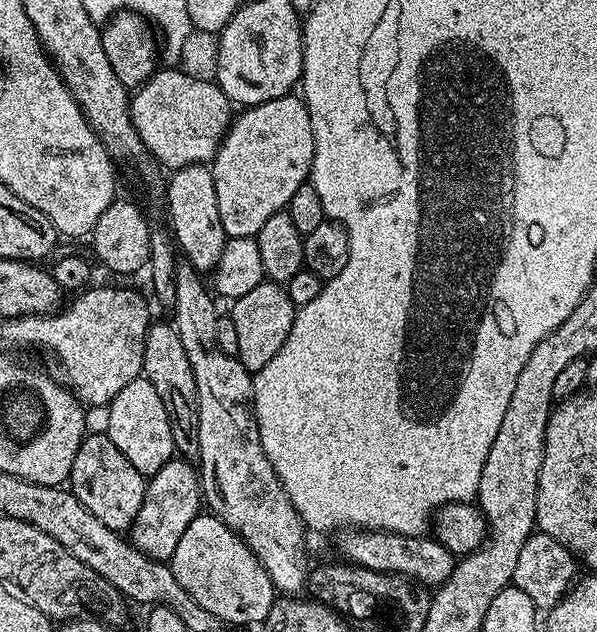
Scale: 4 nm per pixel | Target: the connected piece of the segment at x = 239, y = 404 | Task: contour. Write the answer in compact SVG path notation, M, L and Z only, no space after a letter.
M188 262L178 263L177 273L175 274L175 302L171 309L171 315L173 315L173 317L171 317L171 323L173 327L176 328L179 338L183 341L183 350L187 354L187 362L191 362L191 374L195 374L195 394L197 395L197 401L199 402L199 475L201 477L203 500L207 505L208 511L212 513L212 515L219 517L232 532L236 532L243 543L253 551L255 558L259 558L263 570L267 570L267 574L271 578L273 587L278 593L301 594L306 591L306 584L311 569L309 552L305 549L305 535L307 535L307 529L305 523L299 518L299 514L295 510L295 506L291 502L291 498L287 494L287 490L283 486L279 474L275 474L275 466L271 466L271 462L263 450L263 442L259 438L257 415L253 412L253 376L240 362L238 362L236 356L223 354L223 350L219 350L219 326L217 325L219 309L217 309L216 304L218 301L215 299L210 285L206 283L206 281L204 284L201 280L204 280L202 273L198 272L196 268L192 268Z

